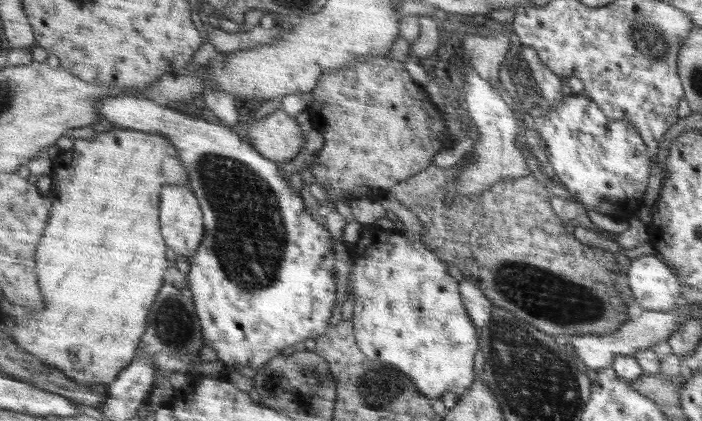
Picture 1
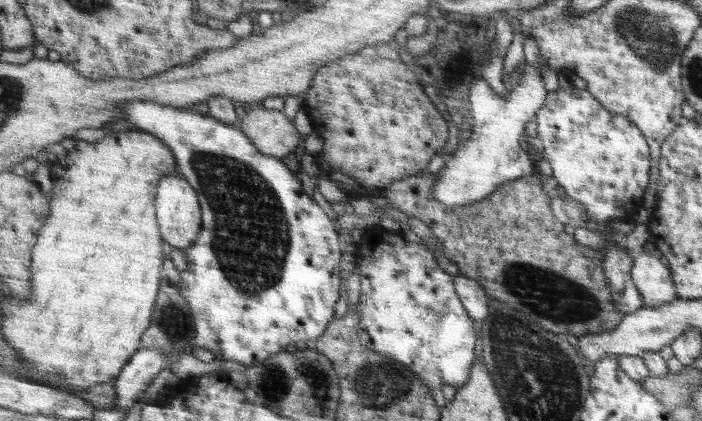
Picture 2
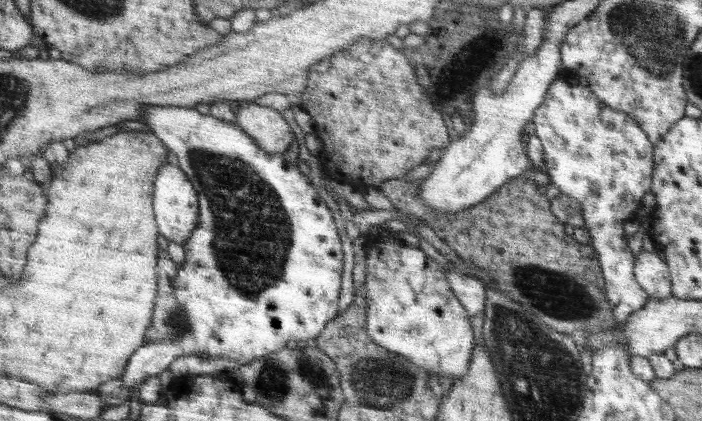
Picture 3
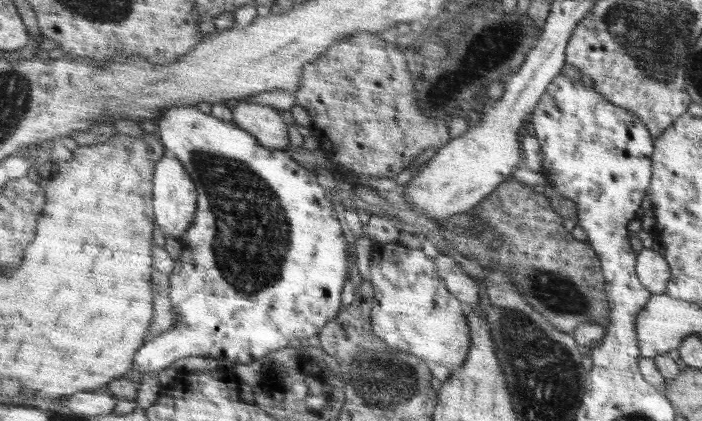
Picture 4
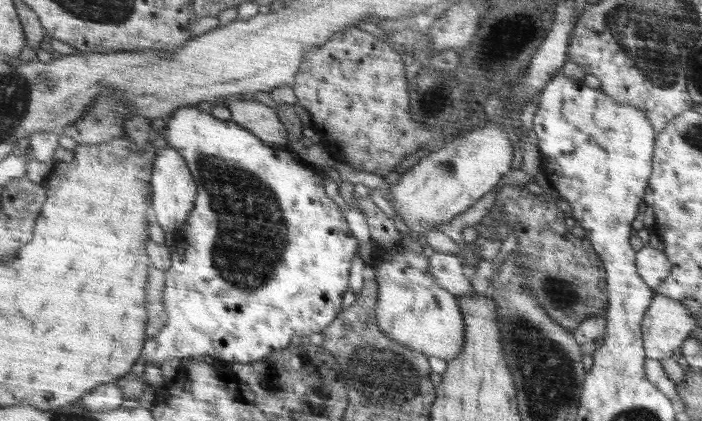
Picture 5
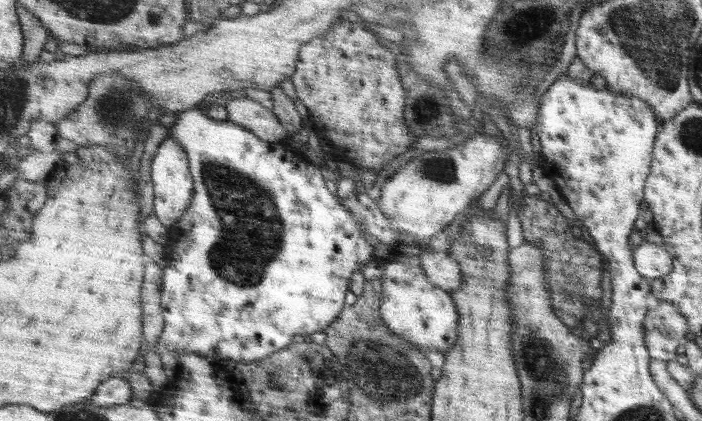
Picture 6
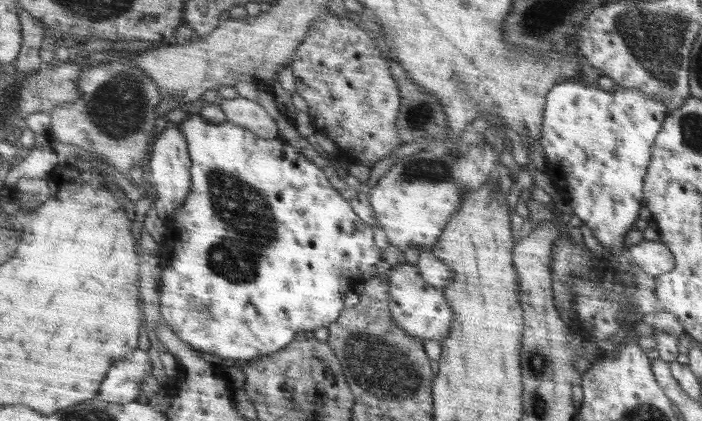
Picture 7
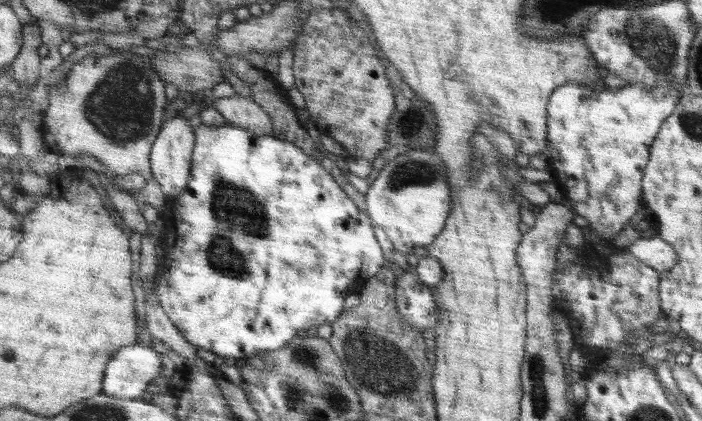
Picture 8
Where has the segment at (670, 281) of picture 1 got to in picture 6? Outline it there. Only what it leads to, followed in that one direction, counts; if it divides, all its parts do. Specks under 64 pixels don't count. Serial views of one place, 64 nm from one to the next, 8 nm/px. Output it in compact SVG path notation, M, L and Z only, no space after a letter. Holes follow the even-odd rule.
M644 241L634 250L636 270L651 284L674 268L673 255L664 247Z

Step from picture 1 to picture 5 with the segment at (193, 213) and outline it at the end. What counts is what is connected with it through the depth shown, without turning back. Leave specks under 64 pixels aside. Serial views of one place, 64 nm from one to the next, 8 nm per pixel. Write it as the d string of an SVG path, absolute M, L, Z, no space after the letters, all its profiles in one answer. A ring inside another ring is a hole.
M171 144L160 149L153 176L153 212L159 223L168 231L175 232L183 228L190 216L198 196L198 184L195 183L186 159Z

